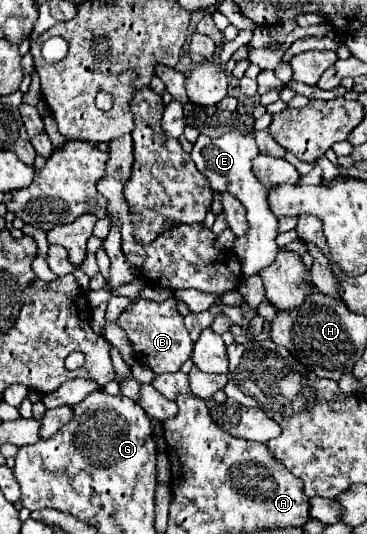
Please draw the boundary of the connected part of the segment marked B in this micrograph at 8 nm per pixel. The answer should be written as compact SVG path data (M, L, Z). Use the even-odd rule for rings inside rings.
M169 297L161 303L137 299L117 317L117 325L127 333L129 341L133 343L135 359L157 375L181 369L181 365L189 359L193 351L193 341L183 325L183 315L177 310L175 297Z

